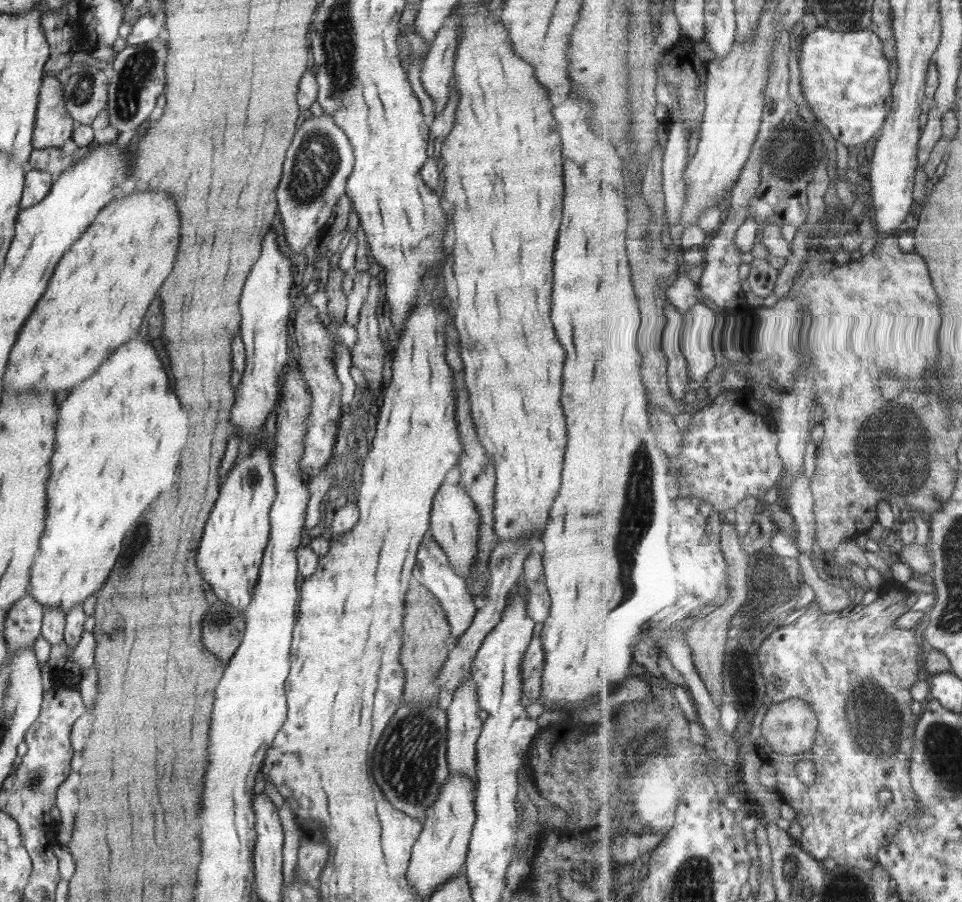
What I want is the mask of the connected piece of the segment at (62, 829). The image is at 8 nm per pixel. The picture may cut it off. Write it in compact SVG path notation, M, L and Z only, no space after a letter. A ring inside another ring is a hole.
M71 771L56 792L56 806L60 809L61 819L57 839L61 844L69 844L73 835L74 808L78 808L78 780L78 771Z

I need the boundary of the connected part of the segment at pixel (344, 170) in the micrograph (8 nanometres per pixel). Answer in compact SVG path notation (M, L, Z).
M324 113L304 120L295 131L286 154L283 175L276 189L278 212L286 242L296 254L304 254L308 244L319 244L318 232L332 216L332 209L340 196L346 194L347 180L354 166L354 153L344 131L334 124L328 113Z

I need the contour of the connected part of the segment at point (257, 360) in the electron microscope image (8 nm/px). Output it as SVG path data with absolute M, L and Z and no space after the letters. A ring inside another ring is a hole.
M270 227L261 238L260 256L252 265L241 292L240 309L242 320L239 336L245 346L246 370L242 382L235 388L235 403L229 418L233 434L242 434L240 455L248 454L250 442L258 434L271 412L278 408L281 394L281 378L288 367L289 350L292 343L290 288L294 282L292 258L286 256L276 241L278 234Z

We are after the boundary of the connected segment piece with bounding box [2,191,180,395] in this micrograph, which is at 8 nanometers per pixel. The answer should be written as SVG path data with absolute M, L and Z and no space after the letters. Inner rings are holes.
M140 191L140 194L134 194L132 192L132 194L122 195L117 199L112 199L102 208L93 222L94 226L90 226L62 255L50 277L47 289L43 292L40 301L38 301L32 314L30 314L26 323L23 324L20 333L18 333L14 347L10 350L6 373L2 377L4 393L14 391L17 395L21 395L26 390L54 391L58 393L64 390L70 391L74 387L77 387L78 384L82 384L84 380L88 380L102 366L102 362L113 353L112 350L116 350L120 344L124 344L132 336L132 332L142 324L142 318L146 314L146 308L156 298L156 292L164 284L166 276L172 272L172 266L174 266L172 262L176 262L176 252L178 252L178 242L180 242L180 218L178 218L176 202L174 202L172 196L156 191Z

